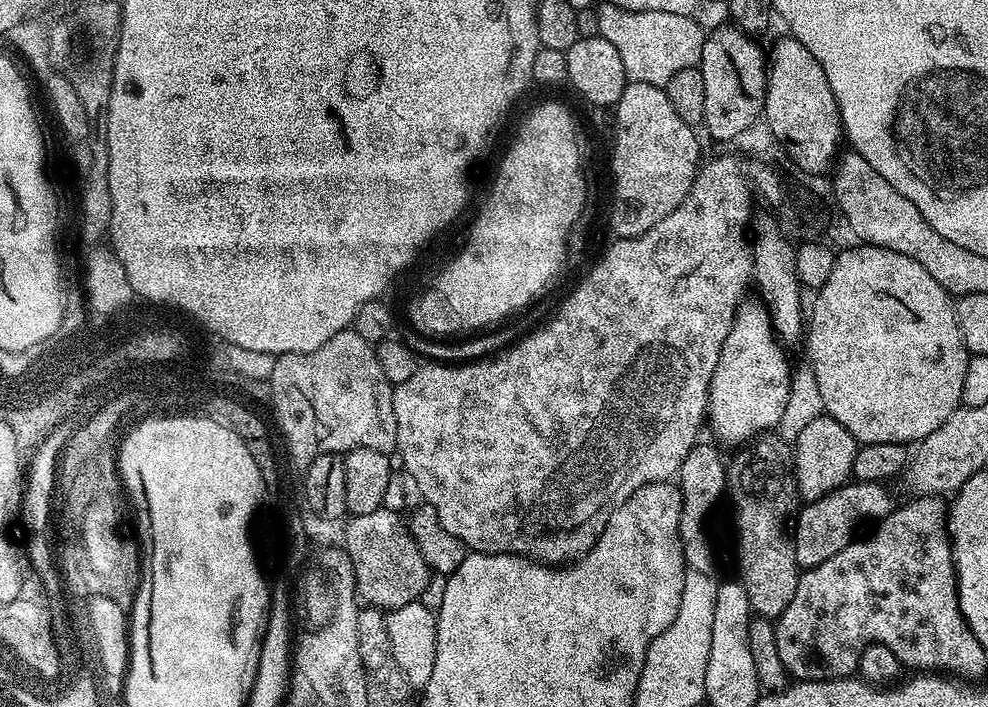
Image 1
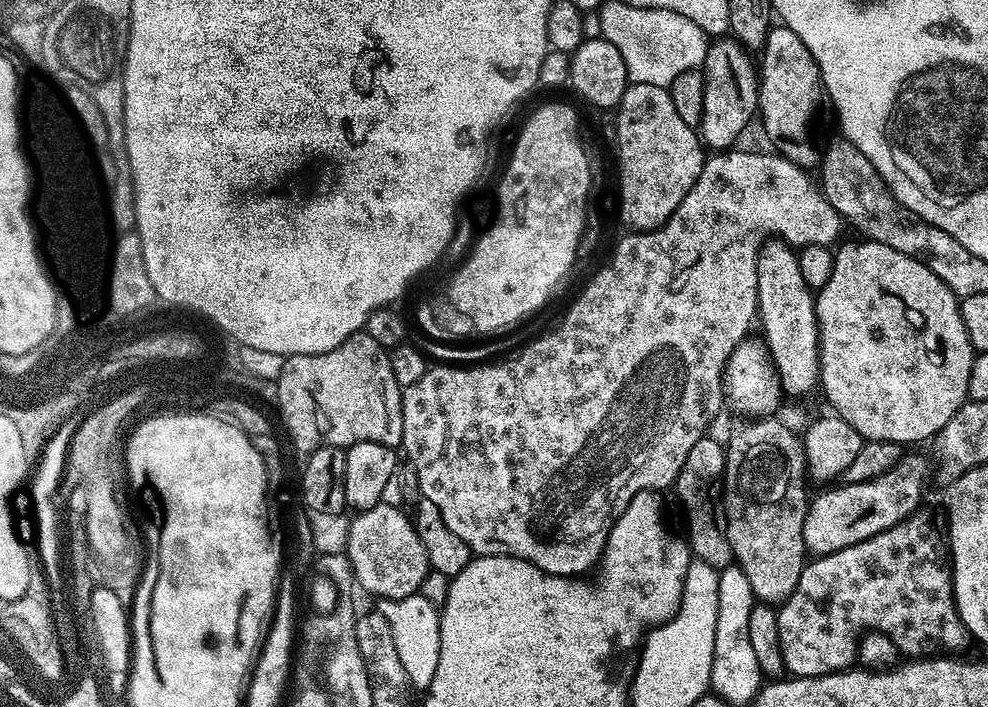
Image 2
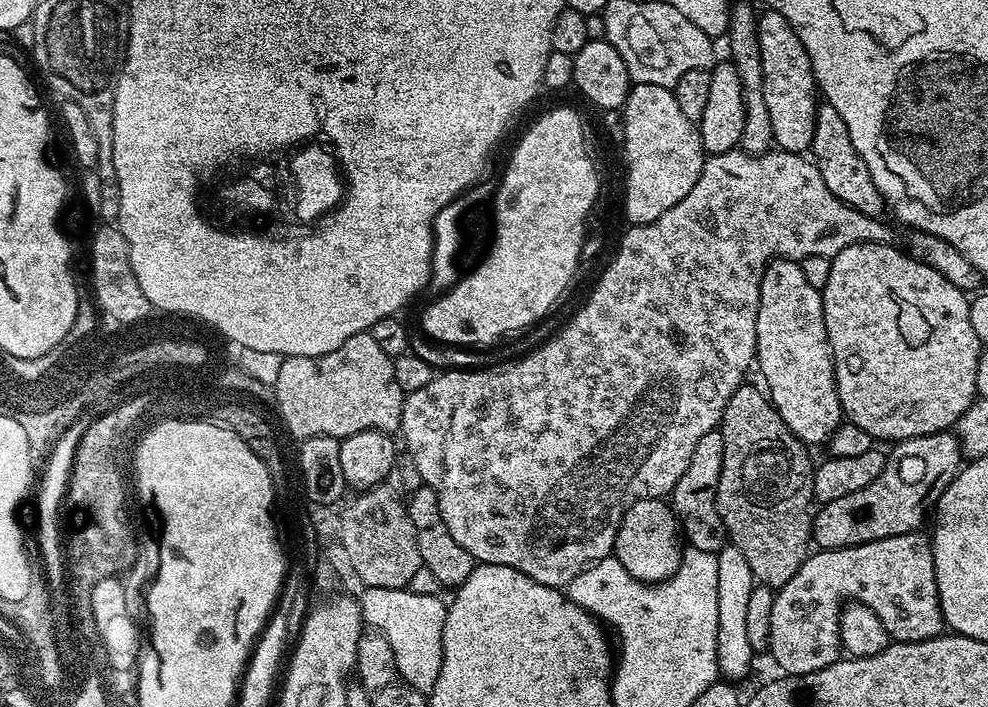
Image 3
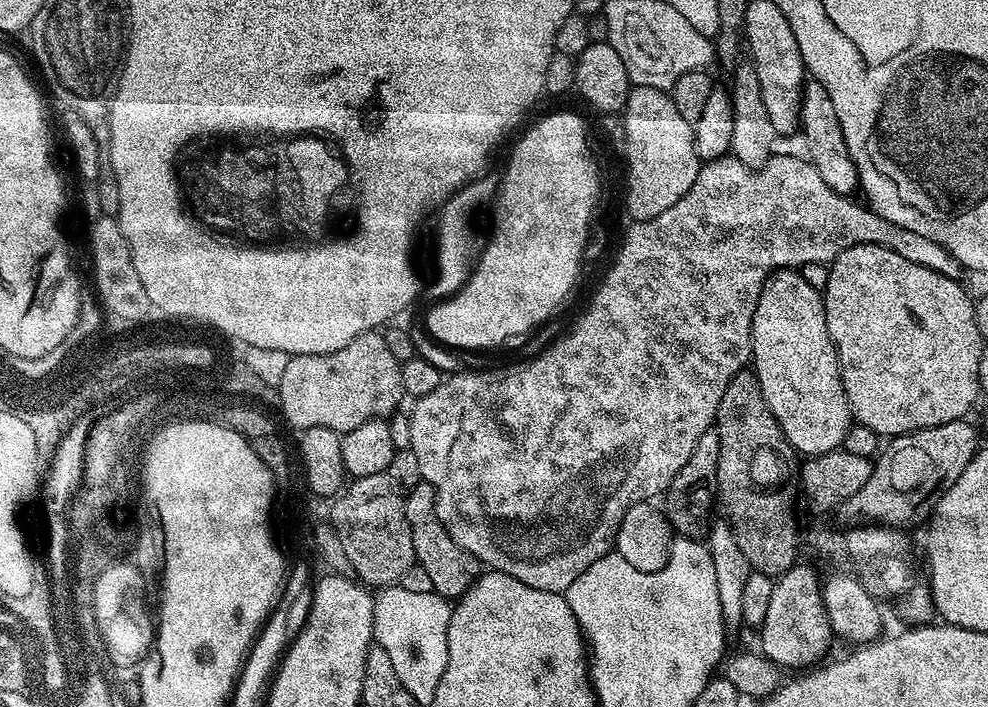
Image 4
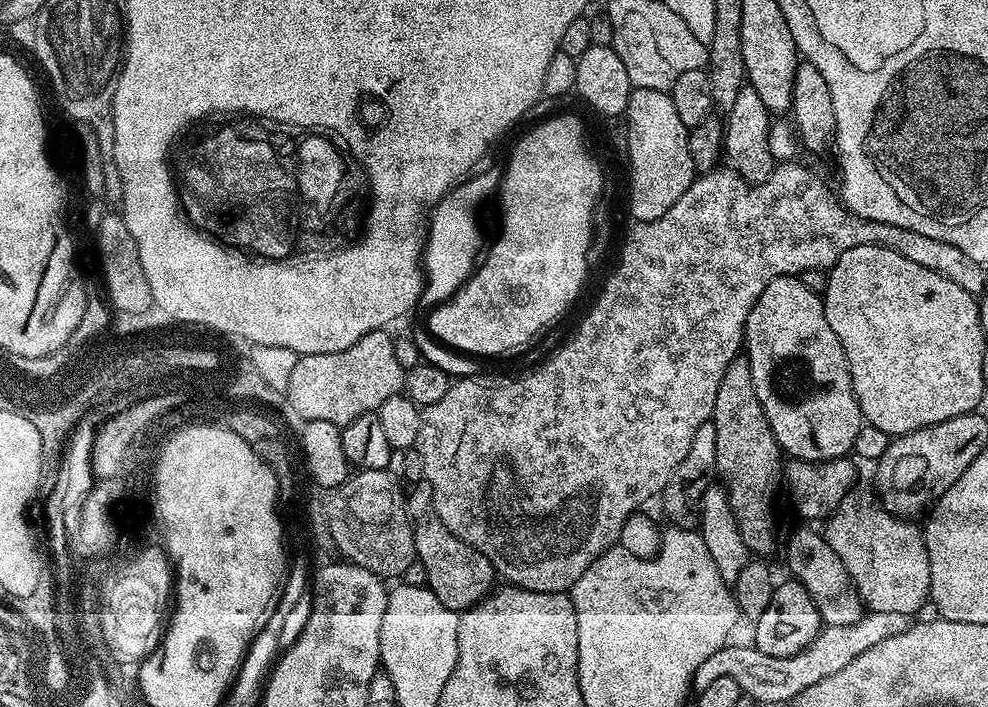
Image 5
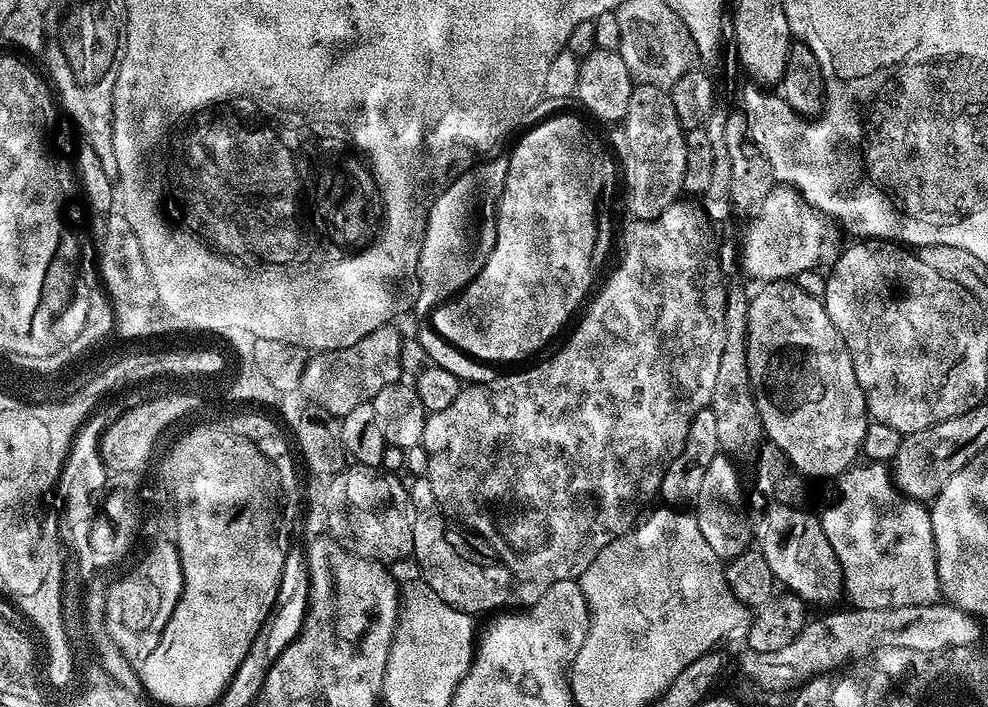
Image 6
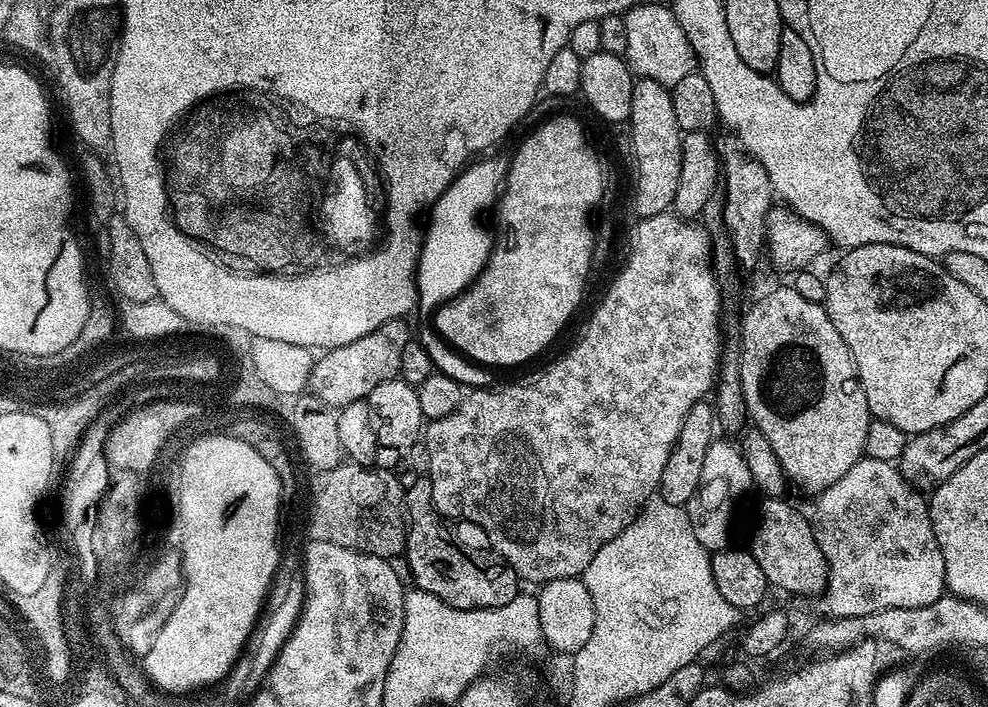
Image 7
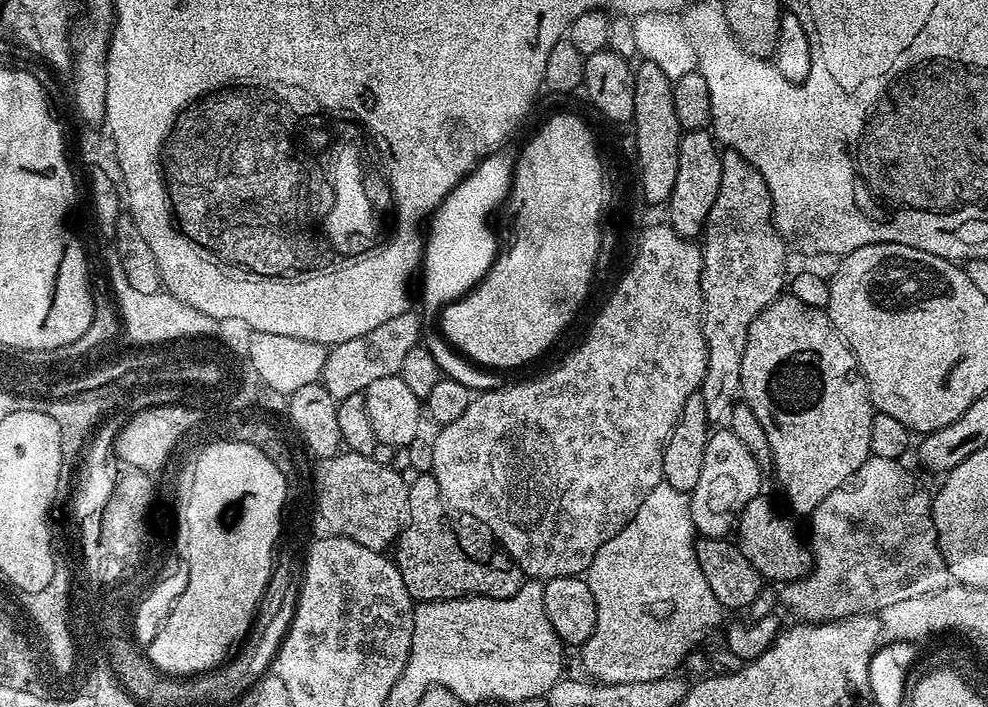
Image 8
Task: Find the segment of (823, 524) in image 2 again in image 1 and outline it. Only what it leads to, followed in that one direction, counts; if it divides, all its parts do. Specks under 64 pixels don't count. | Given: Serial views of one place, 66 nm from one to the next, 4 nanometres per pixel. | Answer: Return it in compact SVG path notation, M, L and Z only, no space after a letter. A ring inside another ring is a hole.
M849 482L822 498L807 501L794 516L793 544L801 569L816 568L826 562L826 558L834 558L838 550L850 546L861 533L891 515L894 502L884 488L887 487L883 483Z

